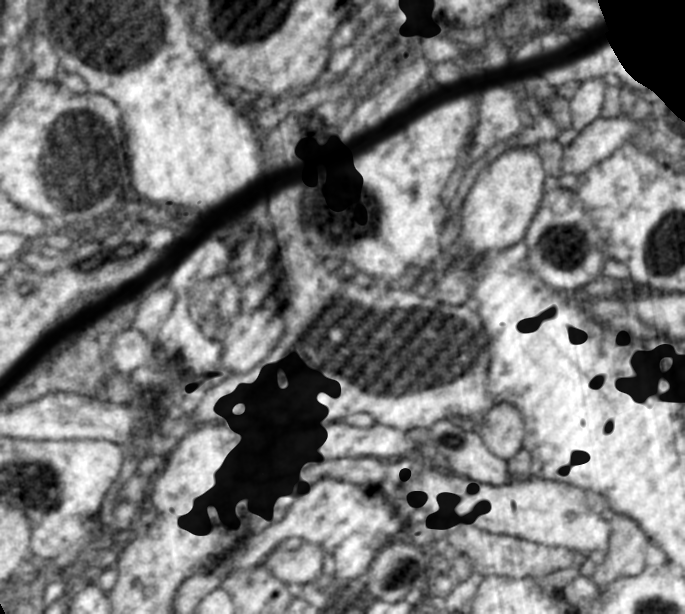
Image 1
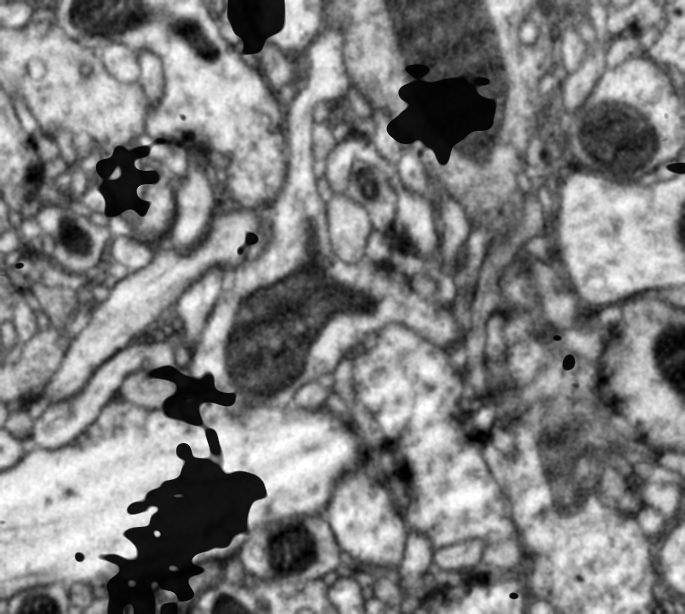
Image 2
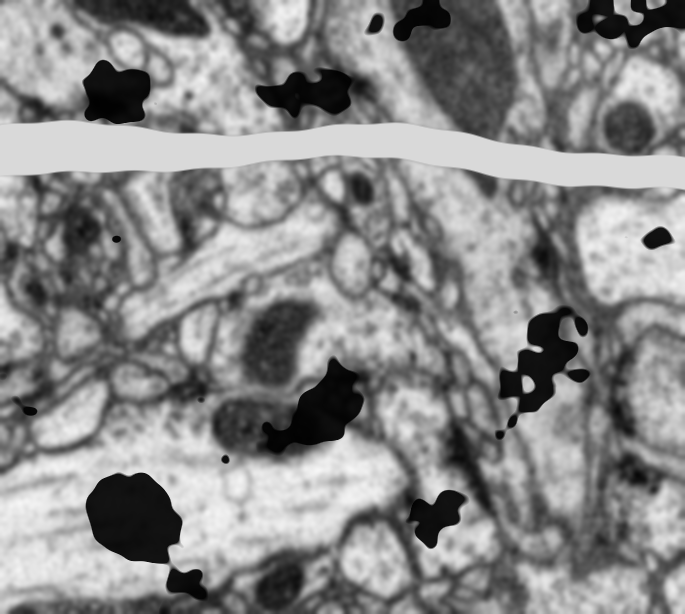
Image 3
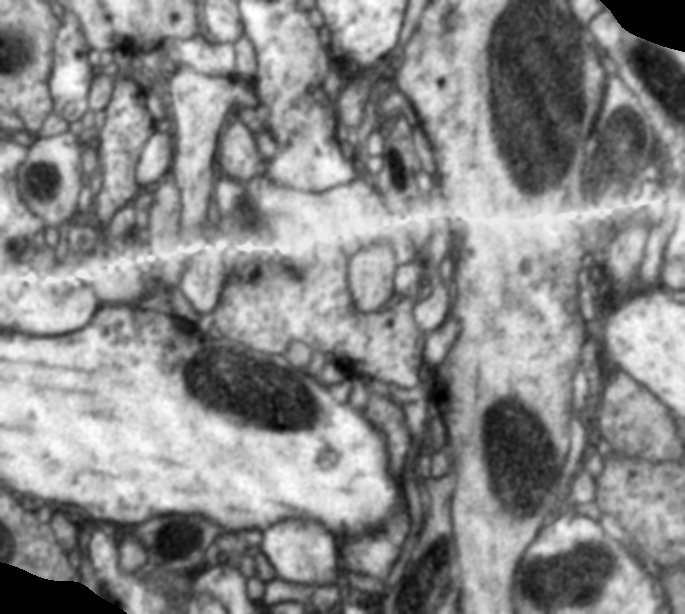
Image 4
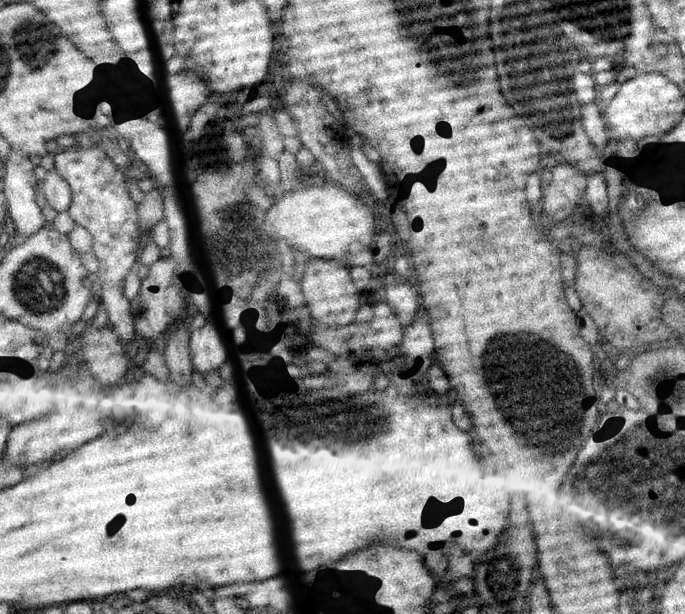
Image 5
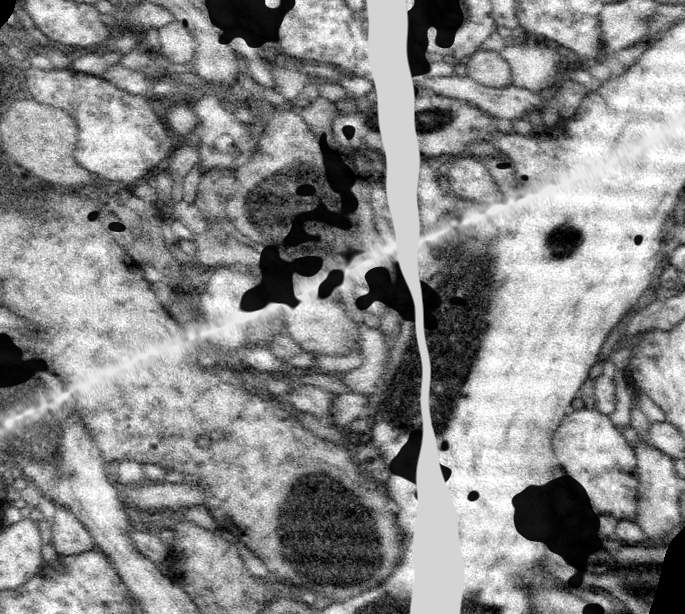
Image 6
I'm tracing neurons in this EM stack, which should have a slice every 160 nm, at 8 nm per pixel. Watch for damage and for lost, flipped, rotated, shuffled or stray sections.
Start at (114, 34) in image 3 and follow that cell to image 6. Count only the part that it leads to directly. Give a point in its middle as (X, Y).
(178, 45)

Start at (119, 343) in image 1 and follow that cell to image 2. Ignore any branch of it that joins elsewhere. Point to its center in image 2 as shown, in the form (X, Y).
(385, 141)

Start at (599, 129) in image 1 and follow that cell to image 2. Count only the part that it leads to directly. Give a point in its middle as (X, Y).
(346, 596)

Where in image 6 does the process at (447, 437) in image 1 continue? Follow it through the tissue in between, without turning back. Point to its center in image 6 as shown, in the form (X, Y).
(625, 23)

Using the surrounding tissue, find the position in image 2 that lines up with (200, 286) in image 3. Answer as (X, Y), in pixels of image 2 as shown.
(200, 275)

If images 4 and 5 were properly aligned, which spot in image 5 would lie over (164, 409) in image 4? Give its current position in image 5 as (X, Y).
(240, 465)

